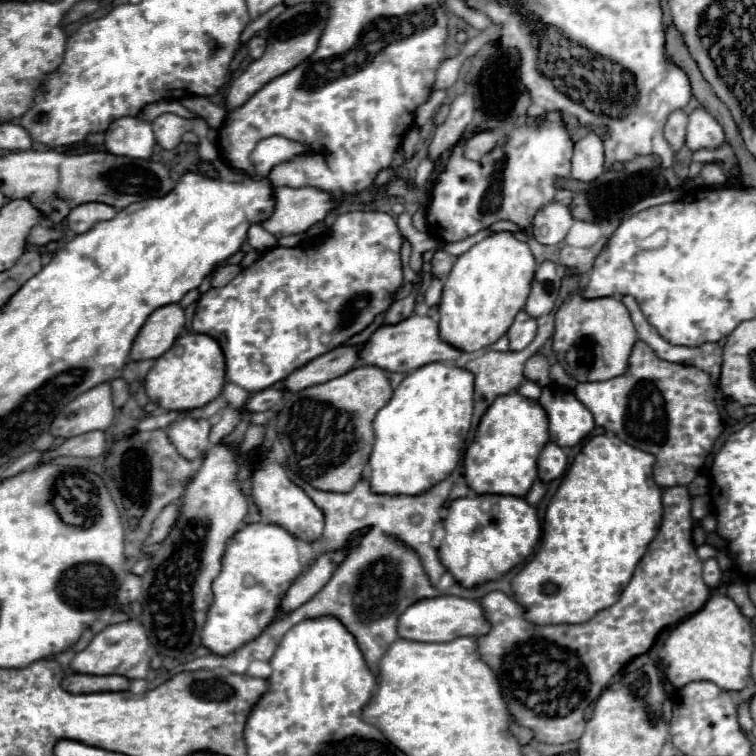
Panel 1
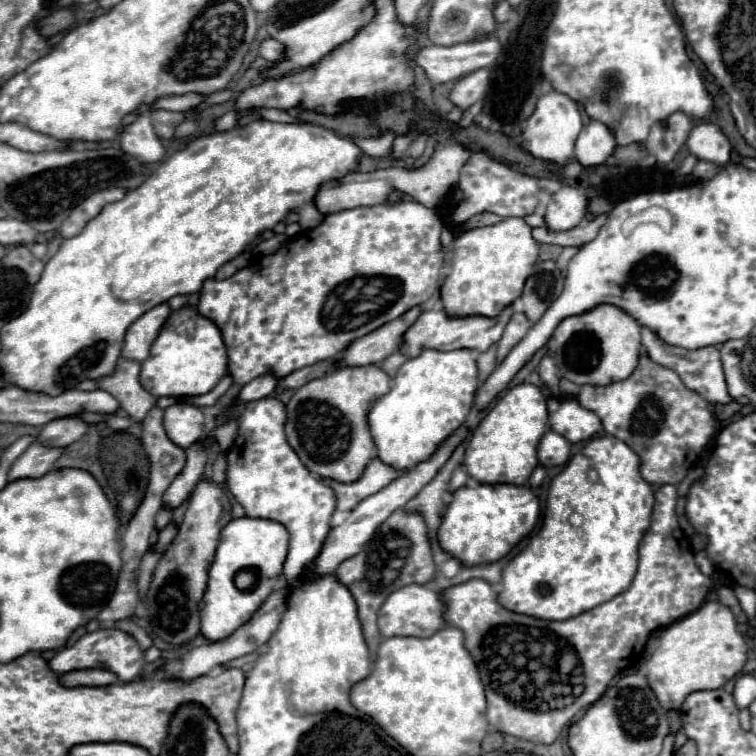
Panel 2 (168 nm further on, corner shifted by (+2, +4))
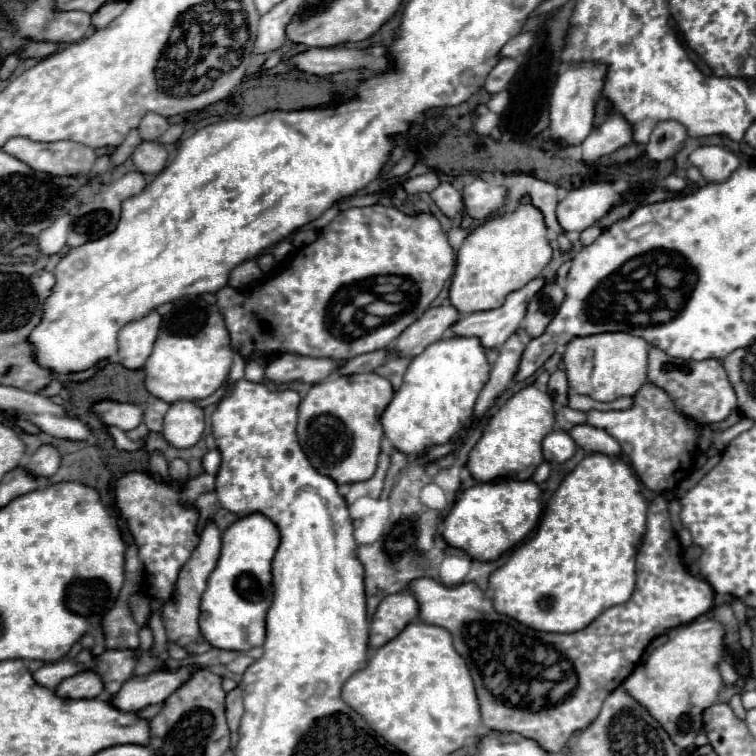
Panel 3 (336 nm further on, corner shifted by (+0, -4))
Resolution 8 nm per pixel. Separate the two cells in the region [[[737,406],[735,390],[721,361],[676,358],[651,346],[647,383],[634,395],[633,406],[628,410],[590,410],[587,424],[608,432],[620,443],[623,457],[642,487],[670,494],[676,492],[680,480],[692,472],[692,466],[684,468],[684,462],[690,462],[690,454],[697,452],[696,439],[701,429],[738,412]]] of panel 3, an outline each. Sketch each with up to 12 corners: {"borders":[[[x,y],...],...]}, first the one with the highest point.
{"borders":[[[651,346],[647,381],[691,428],[738,412],[723,363]],[[647,381],[628,410],[587,412],[642,487],[676,492],[701,429]]]}

